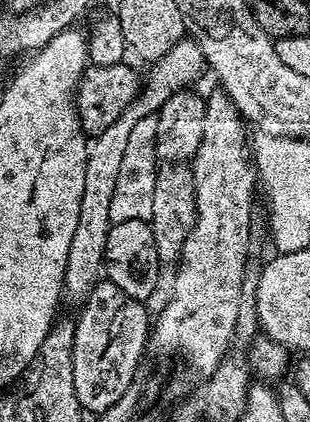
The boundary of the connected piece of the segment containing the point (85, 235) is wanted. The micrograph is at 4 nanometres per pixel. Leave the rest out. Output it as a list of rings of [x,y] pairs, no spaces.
[[[192,37],[180,39],[170,51],[163,53],[163,57],[152,60],[150,67],[153,68],[150,69],[149,76],[147,74],[144,76],[141,92],[138,93],[131,105],[127,105],[127,109],[123,109],[119,121],[115,121],[115,125],[103,129],[103,133],[96,136],[89,143],[87,177],[83,181],[83,201],[79,201],[79,225],[75,225],[75,237],[71,237],[71,249],[67,253],[64,290],[66,296],[78,295],[78,297],[84,297],[102,278],[105,265],[105,250],[107,249],[107,233],[114,225],[111,221],[111,197],[115,197],[115,181],[119,181],[119,168],[123,166],[123,153],[127,150],[127,140],[131,138],[131,129],[135,129],[135,125],[139,125],[139,121],[143,121],[143,117],[156,115],[157,110],[167,101],[167,97],[171,97],[177,91],[186,90],[190,85],[193,85],[193,82],[201,74],[206,74],[207,71],[207,64],[201,52],[201,46]]]

